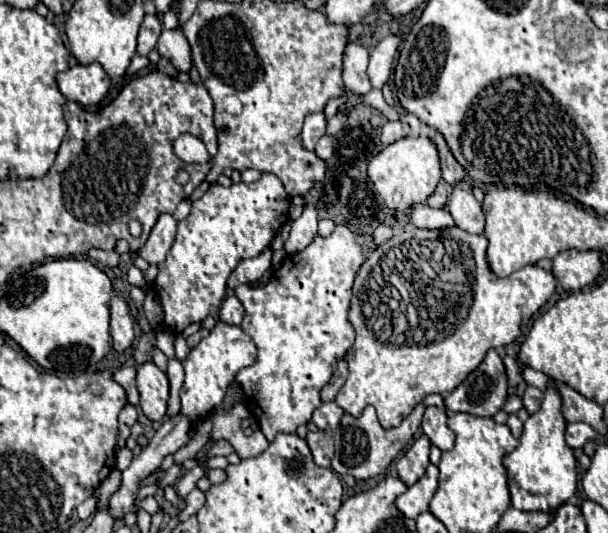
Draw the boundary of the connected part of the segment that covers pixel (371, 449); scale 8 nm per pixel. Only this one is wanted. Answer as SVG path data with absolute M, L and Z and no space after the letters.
M419 403L411 415L395 429L385 431L379 425L377 413L373 407L365 409L361 413L361 417L351 417L351 415L343 415L341 417L341 435L333 435L335 439L335 457L331 459L331 469L339 475L353 475L357 481L369 481L377 475L381 475L389 463L397 457L397 453L407 445L407 441L413 437L413 433L417 431L417 427L421 425L425 413L425 405Z

